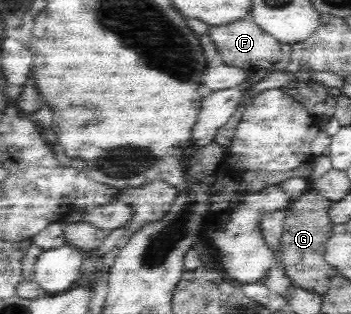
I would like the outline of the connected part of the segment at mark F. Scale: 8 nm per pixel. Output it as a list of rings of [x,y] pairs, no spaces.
[[[249,16],[225,24],[211,24],[208,26],[208,35],[225,64],[241,67],[249,73],[274,65],[282,54],[276,38],[259,28]]]

